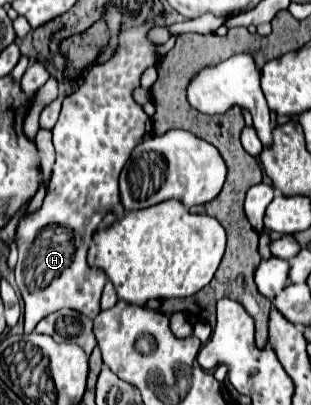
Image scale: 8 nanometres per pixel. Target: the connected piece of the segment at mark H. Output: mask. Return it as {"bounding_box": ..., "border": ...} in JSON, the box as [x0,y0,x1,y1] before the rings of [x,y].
{"bounding_box":[16,23,156,333],"border":[[[144,23],[140,27],[128,29],[120,33],[120,47],[114,57],[102,65],[96,65],[86,75],[82,87],[64,99],[58,123],[54,125],[54,147],[56,147],[56,163],[52,189],[46,195],[38,213],[22,219],[18,227],[18,263],[16,263],[16,285],[24,299],[24,333],[32,333],[40,319],[48,317],[58,309],[76,309],[86,317],[94,319],[100,313],[100,293],[104,289],[106,277],[100,269],[88,267],[86,253],[92,239],[92,233],[100,225],[106,211],[122,213],[120,193],[118,193],[118,175],[128,161],[132,149],[144,139],[152,135],[152,121],[144,113],[144,109],[132,99],[132,89],[140,85],[140,75],[146,67],[156,65],[154,43],[146,39],[152,23]]]}

